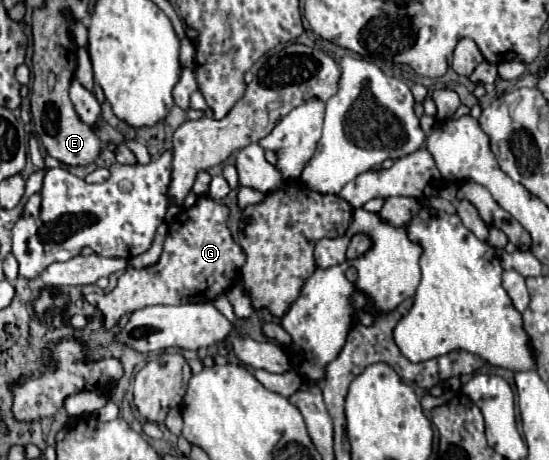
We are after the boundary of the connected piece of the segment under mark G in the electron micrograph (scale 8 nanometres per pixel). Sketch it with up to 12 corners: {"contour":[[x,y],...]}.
{"contour":[[200,197],[168,225],[162,257],[84,299],[106,329],[148,305],[228,291],[246,255],[228,207]]}

